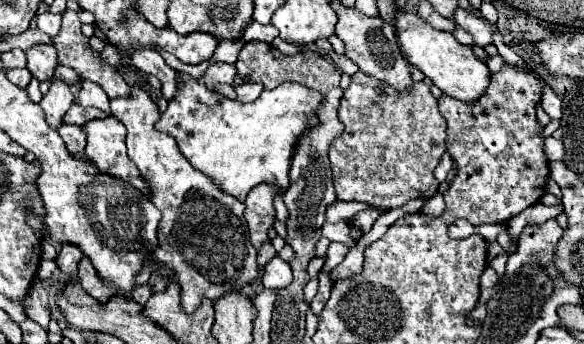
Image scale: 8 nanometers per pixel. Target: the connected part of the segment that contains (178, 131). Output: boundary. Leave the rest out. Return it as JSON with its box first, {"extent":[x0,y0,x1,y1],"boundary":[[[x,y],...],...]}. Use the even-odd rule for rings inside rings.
{"extent":[157,72,323,202],"boundary":[[[179,72],[179,78],[181,78],[179,92],[167,102],[167,110],[161,114],[157,128],[161,132],[171,134],[177,140],[179,150],[185,154],[191,166],[201,170],[209,178],[213,178],[223,192],[239,198],[241,202],[245,202],[253,186],[263,182],[273,184],[275,188],[285,192],[289,188],[289,166],[291,166],[291,158],[299,138],[303,136],[305,130],[319,126],[317,112],[319,112],[319,106],[323,104],[323,94],[317,94],[315,90],[309,90],[301,84],[283,82],[275,90],[263,90],[257,100],[249,104],[241,104],[237,100],[223,98],[219,92],[207,90],[203,82],[199,82],[197,78],[189,74]]]}

